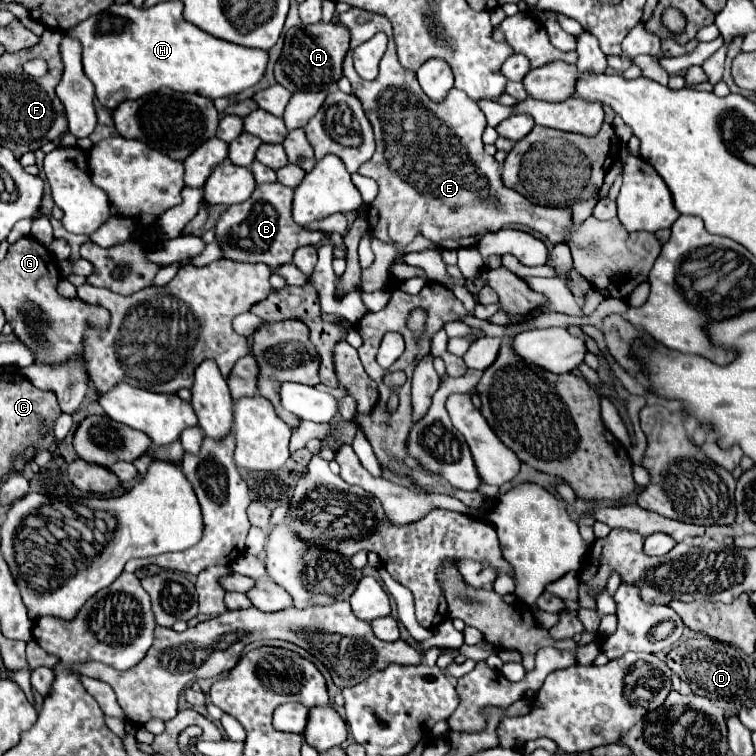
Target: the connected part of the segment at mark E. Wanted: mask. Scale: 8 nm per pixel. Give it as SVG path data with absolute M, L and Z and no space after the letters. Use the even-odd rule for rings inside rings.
M352 8L339 21L351 33L351 49L343 63L343 75L351 81L353 95L361 101L377 141L375 155L357 171L379 183L379 195L367 207L371 235L399 249L409 245L417 235L427 237L443 249L461 249L475 247L483 235L503 227L527 225L553 245L565 241L571 249L575 271L603 297L625 301L639 283L647 281L647 273L661 251L661 243L653 233L627 233L617 217L599 221L591 215L575 225L569 207L541 207L505 187L499 163L483 149L481 135L487 121L479 105L459 89L451 89L443 105L431 103L419 87L417 75L399 63L391 23L385 17L363 13L369 17L363 25L355 23L357 15ZM379 31L389 37L381 71L375 81L363 81L353 69L353 49ZM609 283L619 285L619 291L625 289L625 295L615 293L617 289Z

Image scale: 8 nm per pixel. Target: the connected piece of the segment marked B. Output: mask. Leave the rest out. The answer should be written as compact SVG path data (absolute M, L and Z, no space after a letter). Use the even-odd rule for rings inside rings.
M263 183L255 187L247 201L227 207L215 223L215 243L221 249L221 257L239 263L265 263L271 269L277 269L293 263L293 253L303 245L317 245L323 239L341 243L341 235L337 233L327 235L297 227L291 217L291 201L291 187L283 187L281 183Z

